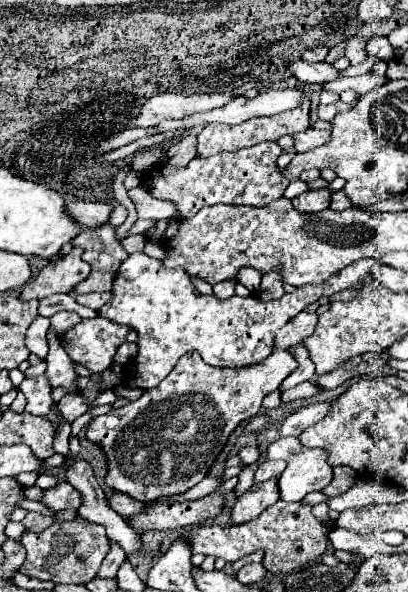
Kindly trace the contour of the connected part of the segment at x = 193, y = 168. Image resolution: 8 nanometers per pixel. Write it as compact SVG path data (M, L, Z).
M261 142L237 152L221 152L211 158L193 158L185 168L159 166L151 176L151 194L159 200L175 202L183 218L191 218L203 206L215 204L267 206L269 202L279 200L289 184L289 180L279 174L275 164L281 152L283 150L277 142Z

